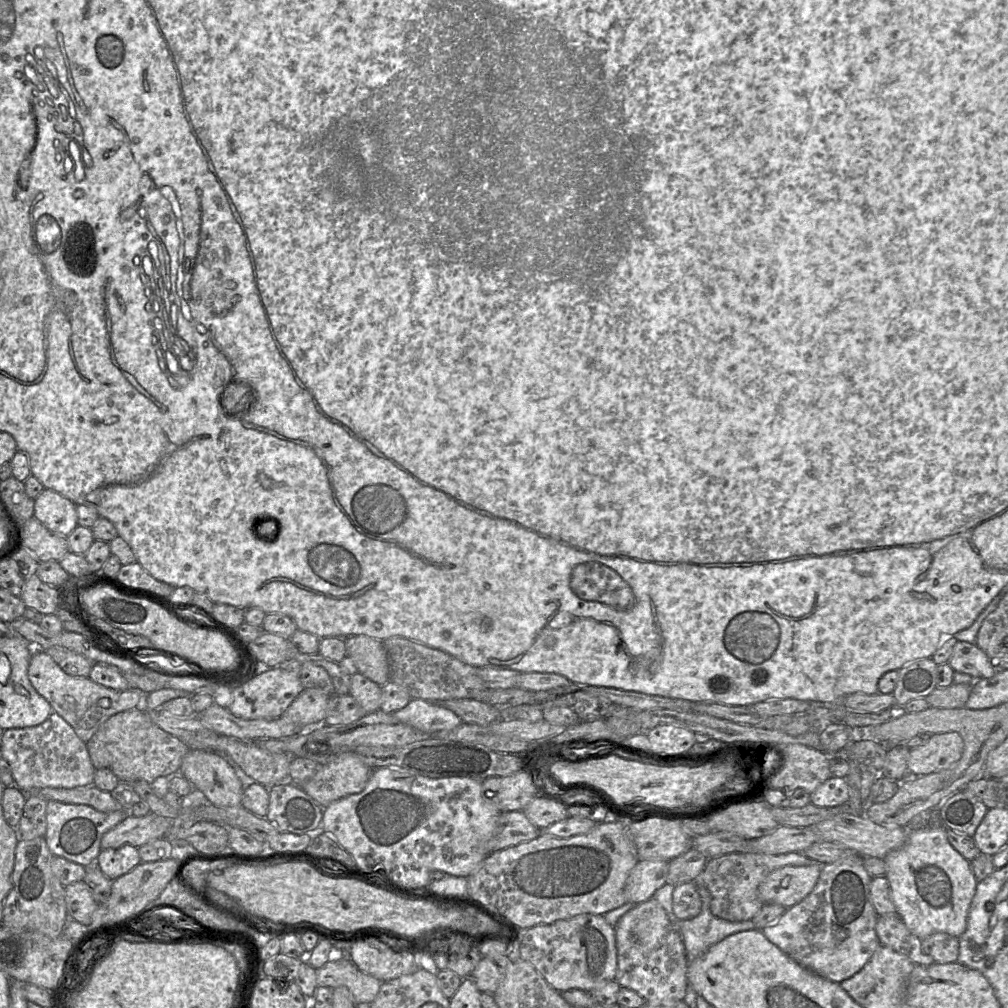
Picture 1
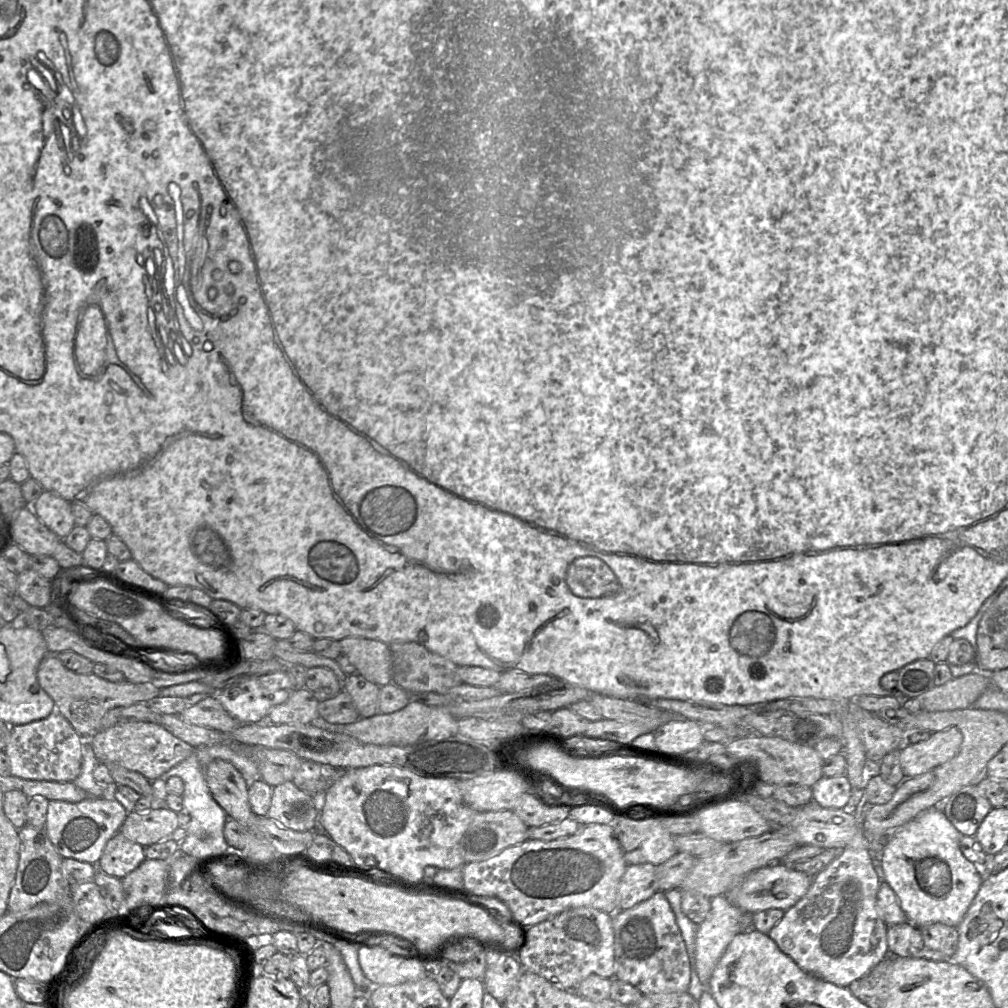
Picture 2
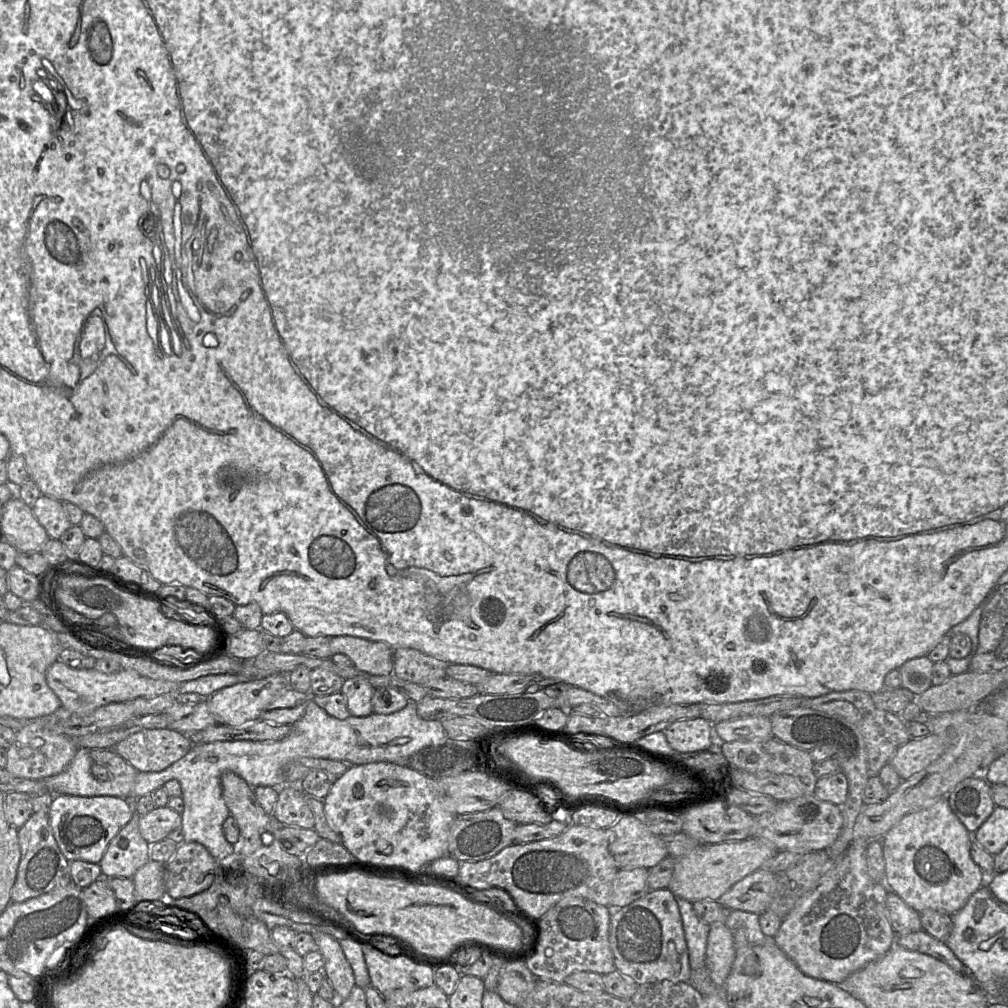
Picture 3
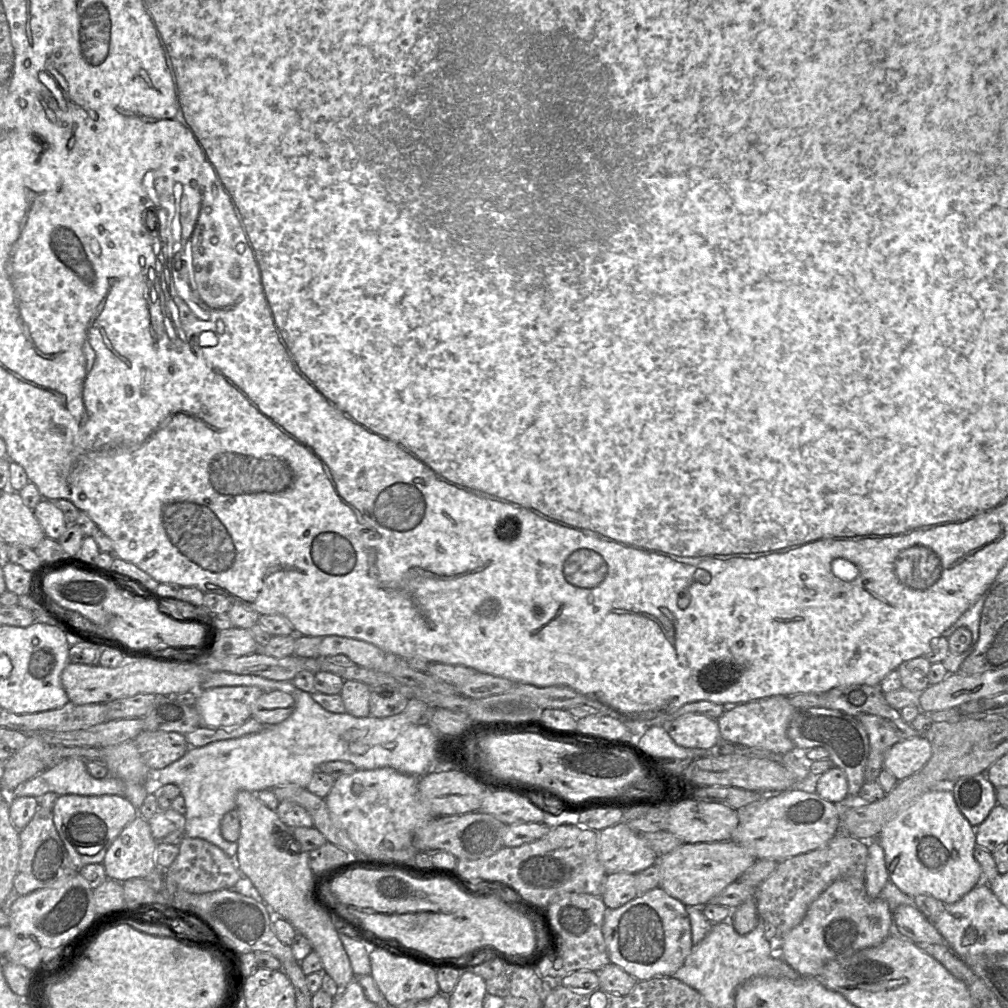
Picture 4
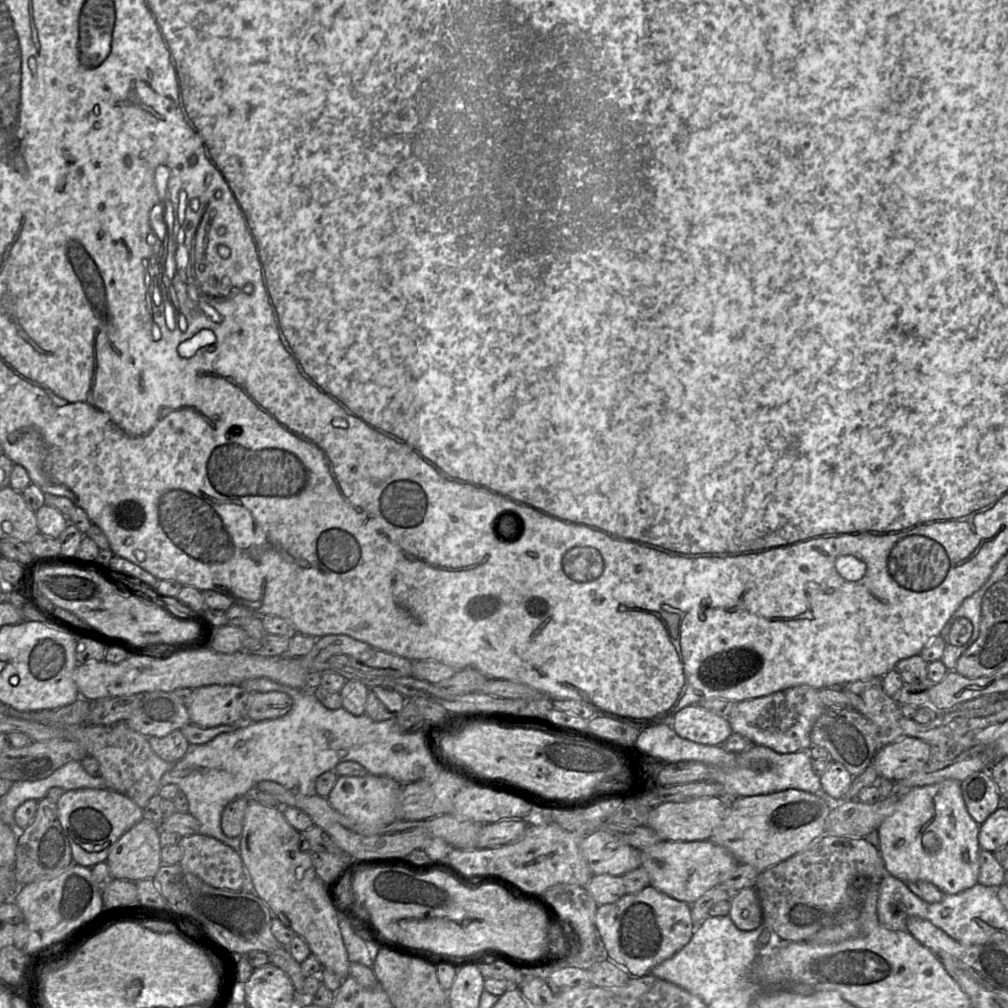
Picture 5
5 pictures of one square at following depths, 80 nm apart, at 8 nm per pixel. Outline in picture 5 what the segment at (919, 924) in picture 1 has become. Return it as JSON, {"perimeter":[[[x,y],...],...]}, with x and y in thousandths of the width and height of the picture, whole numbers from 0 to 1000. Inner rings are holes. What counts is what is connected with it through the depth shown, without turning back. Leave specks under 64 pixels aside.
{"perimeter":[[[938,774],[930,778],[897,785],[887,804],[875,814],[871,824],[871,842],[879,866],[896,875],[920,874],[935,886],[946,888],[970,876],[972,818],[961,809],[953,786],[953,776]]]}

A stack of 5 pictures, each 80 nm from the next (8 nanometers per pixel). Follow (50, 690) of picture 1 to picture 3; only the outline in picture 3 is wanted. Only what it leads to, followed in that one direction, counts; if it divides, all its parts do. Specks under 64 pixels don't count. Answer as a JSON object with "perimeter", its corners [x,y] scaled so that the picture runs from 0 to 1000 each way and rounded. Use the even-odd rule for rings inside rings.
{"perimeter":[[[60,655],[49,661],[46,676],[50,684],[61,695],[62,701],[77,708],[89,708],[98,701],[133,694],[135,692],[152,692],[164,688],[174,688],[179,678],[154,675],[140,671],[133,665],[119,665],[105,669],[92,664],[73,664]]]}

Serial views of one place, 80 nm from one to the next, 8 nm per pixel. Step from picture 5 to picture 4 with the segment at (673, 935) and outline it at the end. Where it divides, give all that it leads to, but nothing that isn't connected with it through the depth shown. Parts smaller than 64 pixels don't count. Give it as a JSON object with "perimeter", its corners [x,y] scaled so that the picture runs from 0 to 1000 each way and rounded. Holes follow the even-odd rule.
{"perimeter":[[[656,880],[635,887],[614,901],[602,901],[597,924],[605,954],[632,973],[667,969],[678,958],[688,939],[681,899]]]}

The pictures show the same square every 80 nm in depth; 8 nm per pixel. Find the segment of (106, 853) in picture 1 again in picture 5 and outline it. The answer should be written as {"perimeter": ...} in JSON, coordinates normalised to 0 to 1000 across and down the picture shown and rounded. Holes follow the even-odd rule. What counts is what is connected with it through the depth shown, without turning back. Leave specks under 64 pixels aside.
{"perimeter":[[[142,812],[116,833],[104,853],[112,872],[135,875],[153,871],[161,858],[158,824],[158,821]]]}

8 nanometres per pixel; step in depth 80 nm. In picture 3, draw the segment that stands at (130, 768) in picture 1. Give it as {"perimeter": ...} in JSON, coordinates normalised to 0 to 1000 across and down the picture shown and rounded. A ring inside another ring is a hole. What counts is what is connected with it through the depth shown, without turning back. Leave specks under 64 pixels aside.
{"perimeter":[[[169,722],[142,723],[114,739],[112,744],[140,766],[159,766],[190,742],[186,728]]]}

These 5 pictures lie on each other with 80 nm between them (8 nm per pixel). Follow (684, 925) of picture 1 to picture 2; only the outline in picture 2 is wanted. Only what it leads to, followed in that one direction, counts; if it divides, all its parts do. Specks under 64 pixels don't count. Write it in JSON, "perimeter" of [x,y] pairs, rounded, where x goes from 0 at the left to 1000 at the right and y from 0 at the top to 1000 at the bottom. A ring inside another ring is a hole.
{"perimeter":[[[719,888],[710,889],[704,892],[705,902],[700,912],[692,918],[689,944],[687,958],[690,962],[694,973],[701,979],[704,969],[724,937],[727,930],[739,922],[745,921],[745,906],[739,906],[729,897],[725,896]]]}

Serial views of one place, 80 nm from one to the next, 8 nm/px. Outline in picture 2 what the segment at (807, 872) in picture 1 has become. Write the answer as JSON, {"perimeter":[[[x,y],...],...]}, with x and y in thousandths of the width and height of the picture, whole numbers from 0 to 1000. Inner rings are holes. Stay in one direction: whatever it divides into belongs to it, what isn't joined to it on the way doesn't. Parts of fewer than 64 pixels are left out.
{"perimeter":[[[767,856],[740,868],[734,878],[722,887],[722,890],[725,896],[739,906],[748,907],[763,902],[780,904],[801,886],[806,874],[807,870],[798,865],[787,863],[777,856]]]}

